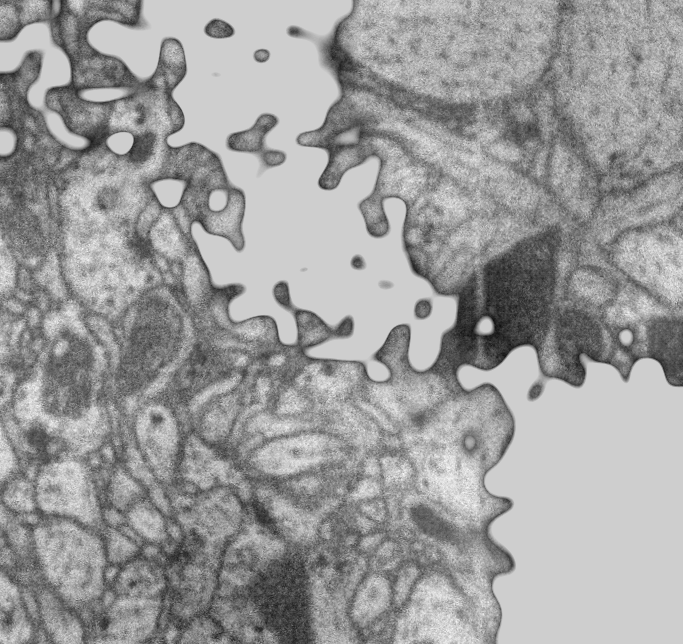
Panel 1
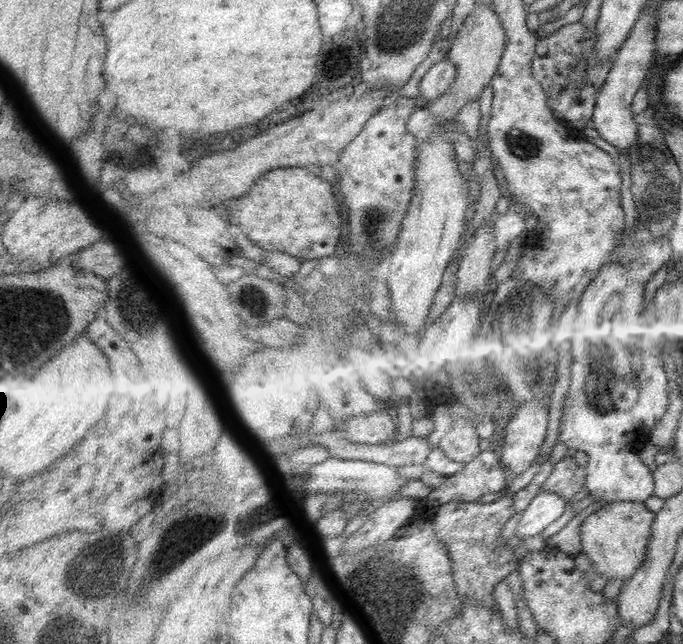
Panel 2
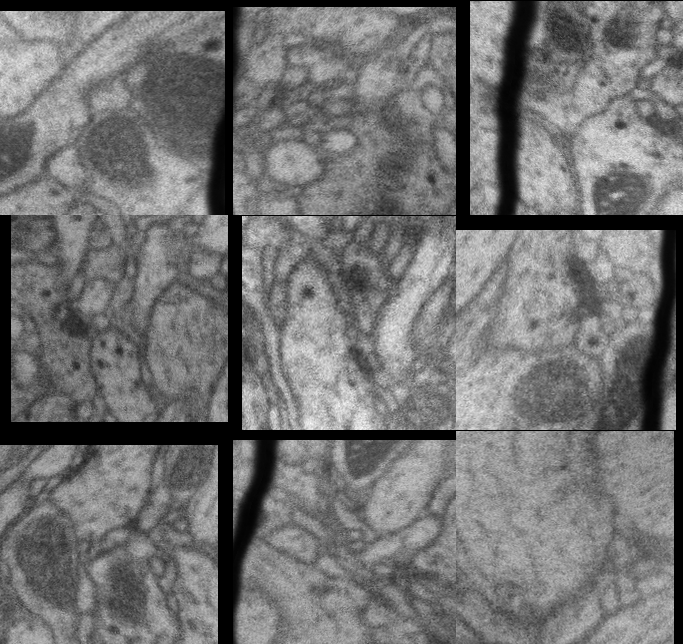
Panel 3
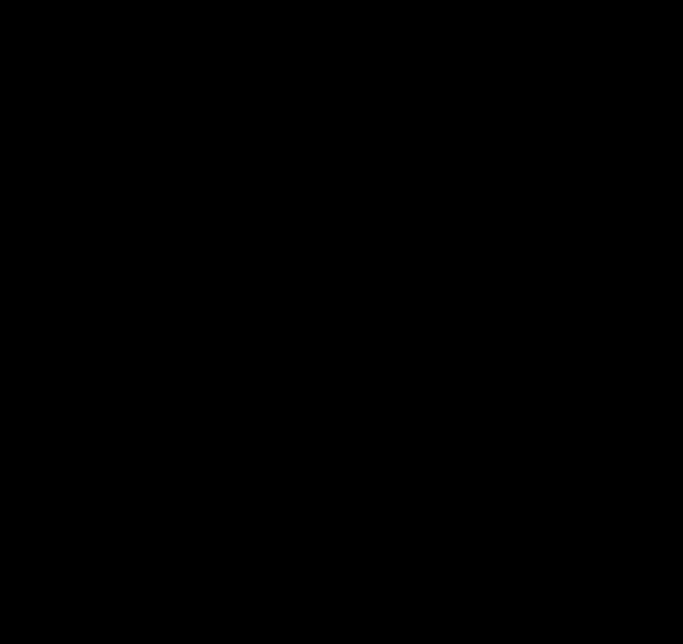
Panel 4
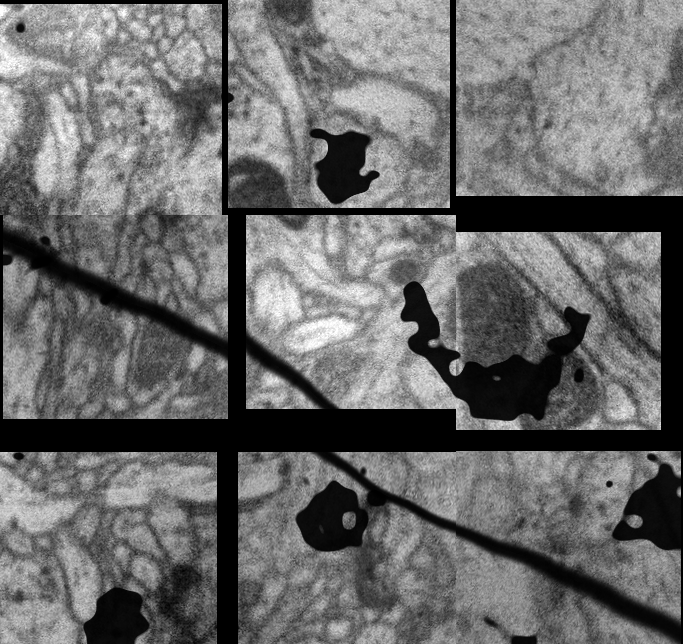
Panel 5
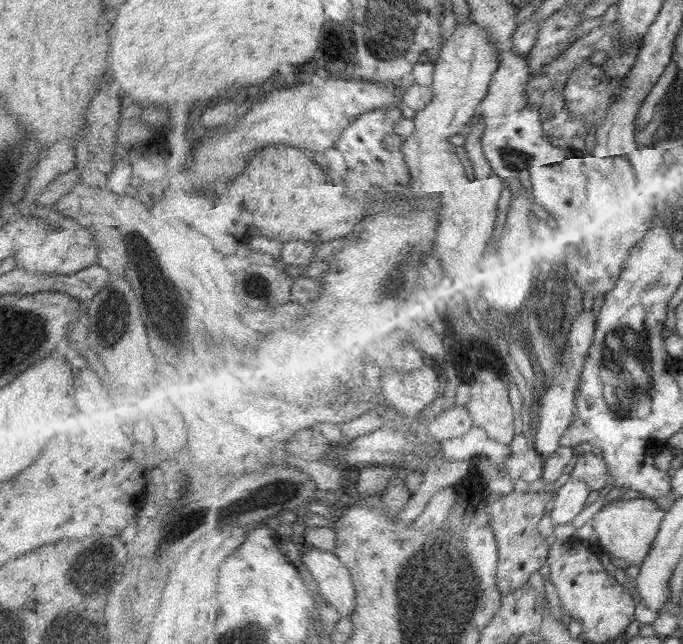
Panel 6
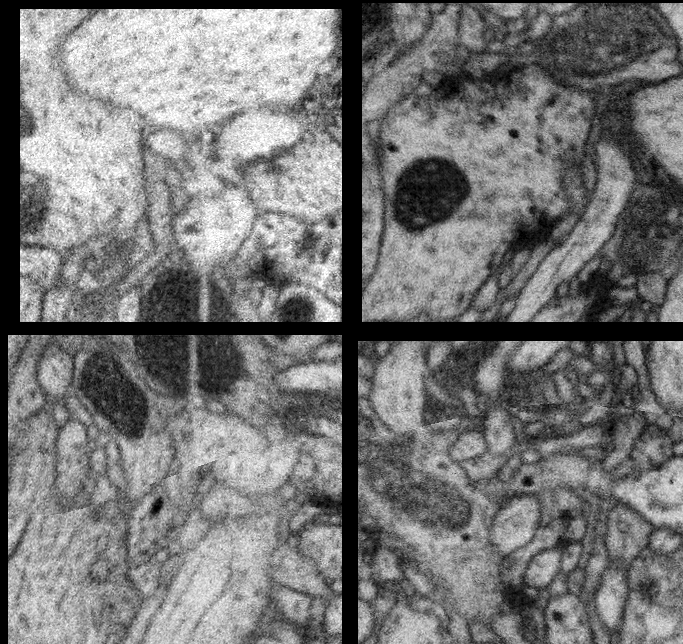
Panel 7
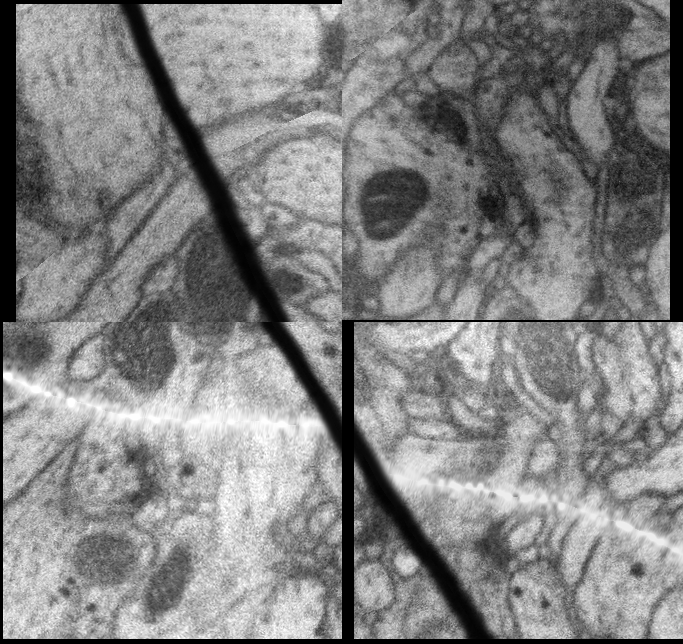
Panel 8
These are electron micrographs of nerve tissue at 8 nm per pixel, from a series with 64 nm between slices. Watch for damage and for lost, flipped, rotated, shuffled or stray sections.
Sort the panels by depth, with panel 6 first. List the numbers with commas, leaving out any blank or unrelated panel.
6, 2, 1, 3, 8, 5, 7

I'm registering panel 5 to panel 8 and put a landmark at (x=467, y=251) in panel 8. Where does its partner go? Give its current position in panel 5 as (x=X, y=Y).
(x=203, y=259)

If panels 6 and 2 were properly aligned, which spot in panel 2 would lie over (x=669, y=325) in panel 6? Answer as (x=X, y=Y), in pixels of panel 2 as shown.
(x=652, y=308)

